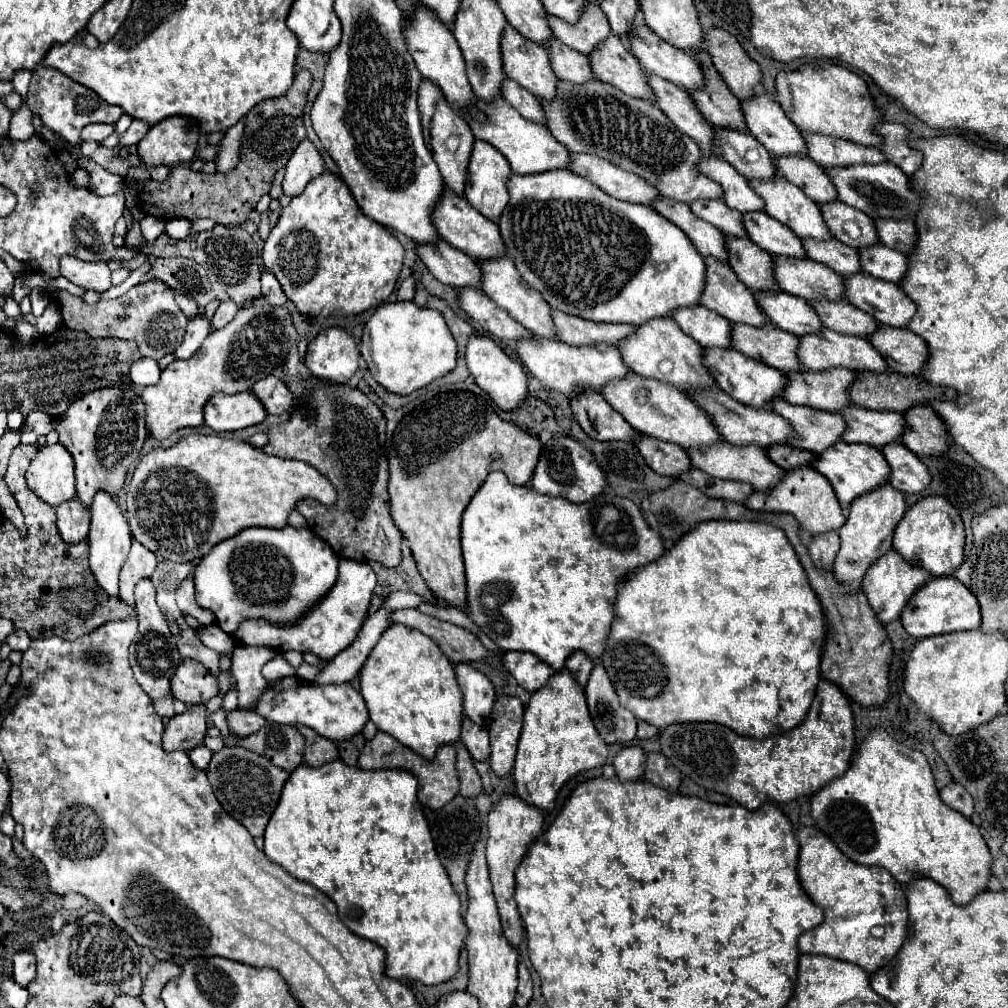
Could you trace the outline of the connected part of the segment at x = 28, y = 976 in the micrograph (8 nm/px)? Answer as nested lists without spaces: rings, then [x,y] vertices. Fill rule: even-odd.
[[[20,950],[14,954],[14,968],[12,968],[14,980],[26,988],[28,982],[36,976],[36,958],[28,950]]]

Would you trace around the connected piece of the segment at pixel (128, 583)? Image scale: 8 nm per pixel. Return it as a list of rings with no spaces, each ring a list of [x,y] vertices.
[[[134,540],[128,558],[120,570],[120,598],[128,604],[134,604],[136,582],[142,578],[150,578],[154,568],[156,568],[156,556]]]

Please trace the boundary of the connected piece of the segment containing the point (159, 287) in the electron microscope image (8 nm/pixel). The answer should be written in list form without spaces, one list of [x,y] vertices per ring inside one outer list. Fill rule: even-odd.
[[[42,274],[46,280],[46,294],[50,298],[56,298],[62,320],[72,330],[82,330],[90,334],[92,338],[122,338],[122,340],[134,340],[138,344],[138,350],[142,356],[160,360],[166,354],[174,354],[174,350],[182,344],[184,330],[186,330],[186,316],[176,306],[172,290],[162,280],[150,280],[144,284],[132,286],[126,294],[114,298],[114,300],[100,300],[96,304],[88,304],[78,296],[68,294],[66,290],[58,290],[50,286],[50,278]]]

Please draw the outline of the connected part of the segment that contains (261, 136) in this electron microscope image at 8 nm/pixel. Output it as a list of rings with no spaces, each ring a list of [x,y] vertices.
[[[300,68],[294,76],[294,84],[280,98],[270,98],[260,102],[246,114],[244,140],[240,146],[240,162],[234,170],[226,174],[204,174],[194,172],[190,166],[174,166],[164,182],[148,180],[140,194],[140,208],[146,214],[158,218],[210,218],[218,224],[240,224],[254,210],[262,194],[270,192],[274,174],[286,166],[292,150],[306,138],[306,128],[302,124],[302,112],[306,106],[306,94],[312,84],[312,74]]]

